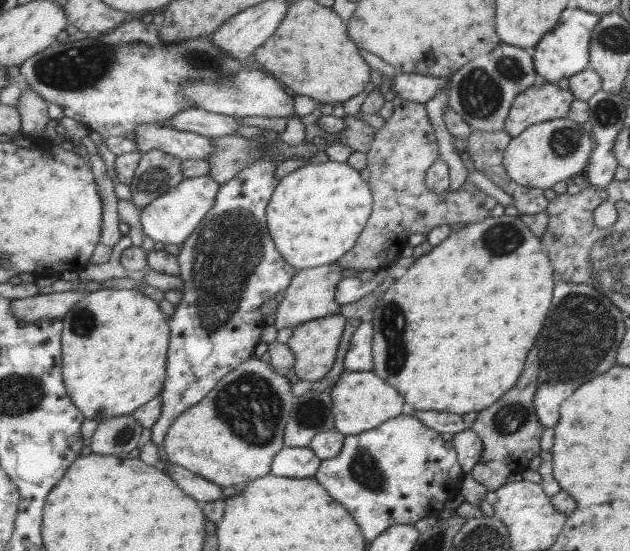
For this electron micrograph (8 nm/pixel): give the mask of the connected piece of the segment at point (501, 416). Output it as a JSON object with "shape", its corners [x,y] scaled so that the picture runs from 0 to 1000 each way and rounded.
{"shape":[[[852,628],[840,639],[830,682],[824,682],[824,693],[811,704],[811,711],[798,715],[792,730],[779,733],[759,748],[757,759],[746,777],[760,795],[767,808],[763,835],[744,860],[767,878],[781,897],[805,875],[808,860],[829,858],[840,851],[840,840],[859,819],[856,800],[867,780],[849,746],[848,724],[852,710],[852,679],[856,679],[856,635]]]}

